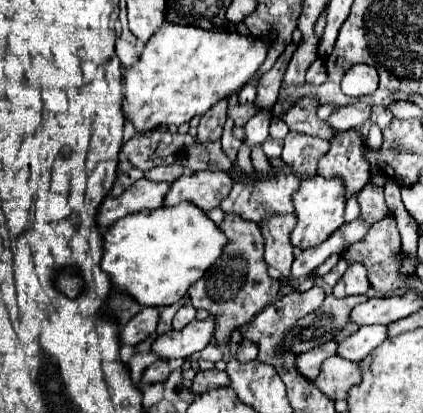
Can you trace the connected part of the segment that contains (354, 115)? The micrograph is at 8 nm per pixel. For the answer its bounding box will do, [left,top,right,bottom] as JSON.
[327,102,371,130]

